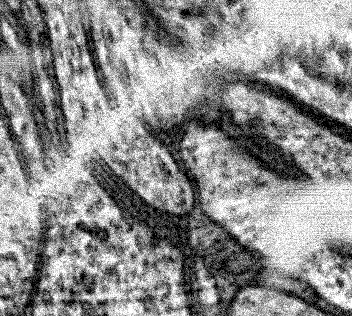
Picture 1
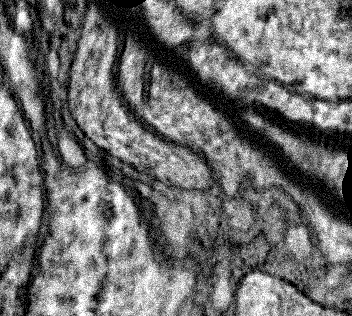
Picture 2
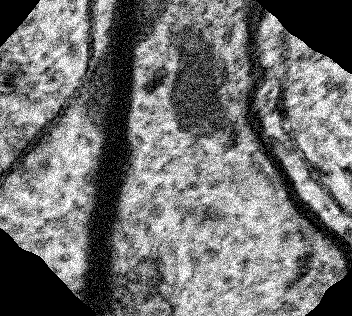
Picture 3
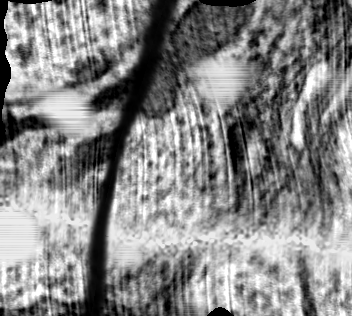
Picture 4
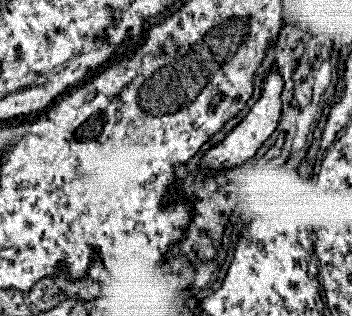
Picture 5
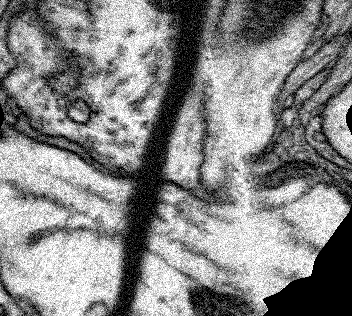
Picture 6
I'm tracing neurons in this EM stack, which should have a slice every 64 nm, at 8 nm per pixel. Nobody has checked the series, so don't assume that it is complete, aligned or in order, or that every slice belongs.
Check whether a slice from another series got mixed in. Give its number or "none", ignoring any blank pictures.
6

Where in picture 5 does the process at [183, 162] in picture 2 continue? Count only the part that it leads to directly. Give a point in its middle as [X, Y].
[241, 144]

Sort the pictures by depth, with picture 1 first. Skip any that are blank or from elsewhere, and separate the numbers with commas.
1, 2, 3, 5, 4

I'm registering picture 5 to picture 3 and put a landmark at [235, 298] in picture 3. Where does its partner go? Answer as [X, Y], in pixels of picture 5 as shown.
[22, 210]

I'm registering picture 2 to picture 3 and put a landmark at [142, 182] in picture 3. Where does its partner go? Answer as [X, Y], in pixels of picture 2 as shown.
[224, 162]

